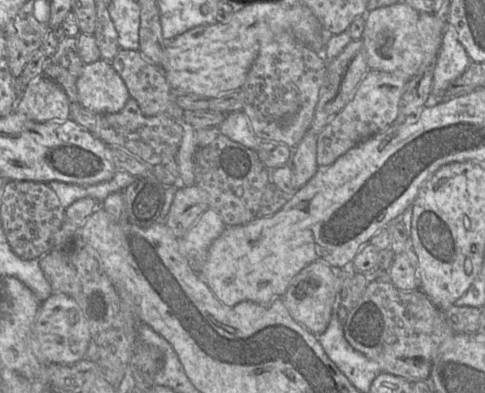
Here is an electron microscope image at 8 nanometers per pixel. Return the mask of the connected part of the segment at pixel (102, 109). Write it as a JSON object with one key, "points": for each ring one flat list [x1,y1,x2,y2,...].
{"points":[[103,59,84,64,76,87,78,104,97,114,117,113,130,98,120,75]]}

